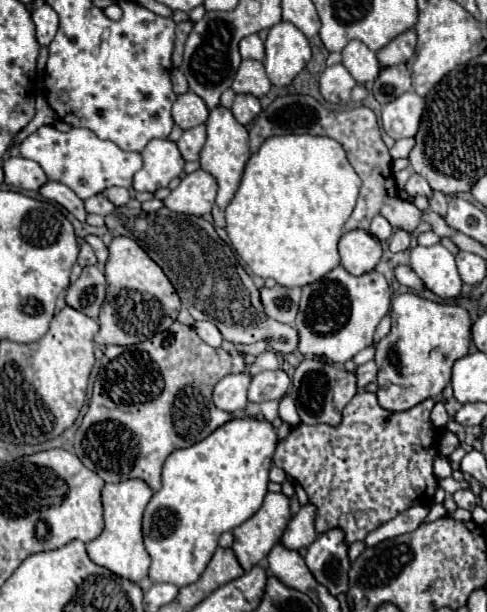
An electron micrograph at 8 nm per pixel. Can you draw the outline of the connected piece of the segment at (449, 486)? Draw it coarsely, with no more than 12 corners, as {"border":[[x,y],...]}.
{"border":[[453,477],[439,480],[447,494],[453,495],[456,490],[468,488],[465,480],[456,481]]}

